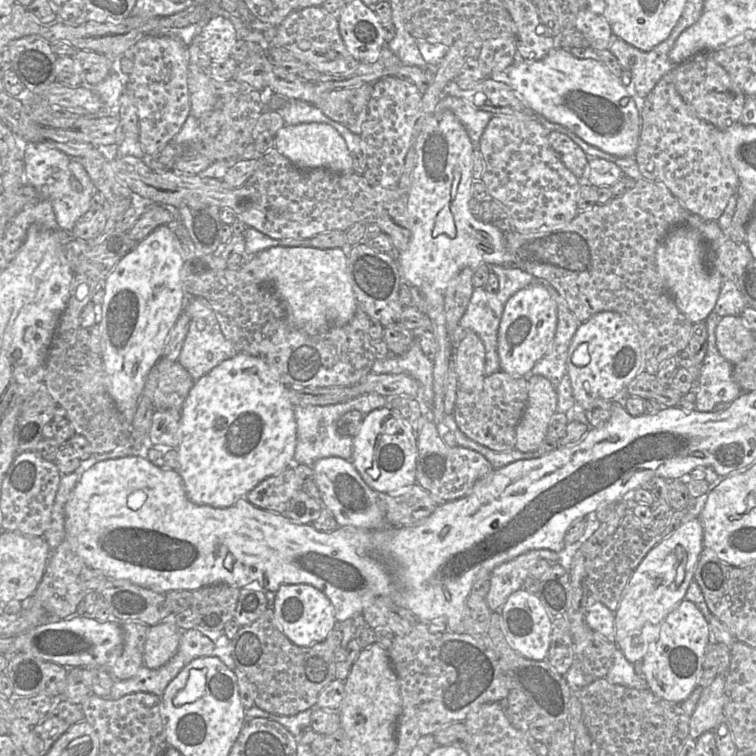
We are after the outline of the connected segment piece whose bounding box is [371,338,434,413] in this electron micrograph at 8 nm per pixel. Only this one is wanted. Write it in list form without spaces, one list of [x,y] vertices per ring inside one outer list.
[[[415,338],[404,355],[391,355],[386,359],[376,359],[371,373],[407,374],[414,378],[421,387],[421,403],[426,413],[431,413],[434,397],[433,367],[433,361],[425,356]]]

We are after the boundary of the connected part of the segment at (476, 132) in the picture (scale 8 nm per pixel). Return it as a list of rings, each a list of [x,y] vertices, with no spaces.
[[[443,96],[437,110],[450,110],[466,129],[471,144],[475,149],[480,147],[480,139],[489,121],[495,116],[493,113],[474,108],[462,98]]]

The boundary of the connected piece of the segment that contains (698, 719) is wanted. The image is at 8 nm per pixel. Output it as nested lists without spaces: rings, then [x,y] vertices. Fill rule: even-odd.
[[[719,674],[715,677],[710,685],[703,689],[695,710],[690,716],[689,735],[695,740],[704,732],[712,731],[717,725],[718,721],[721,719],[722,715],[724,715],[725,683],[726,676]]]

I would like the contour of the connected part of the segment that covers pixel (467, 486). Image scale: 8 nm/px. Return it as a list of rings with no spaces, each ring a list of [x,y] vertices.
[[[429,417],[418,433],[418,458],[416,483],[428,491],[440,503],[466,495],[477,482],[495,470],[480,453],[462,446],[450,447],[439,432],[438,425]]]

